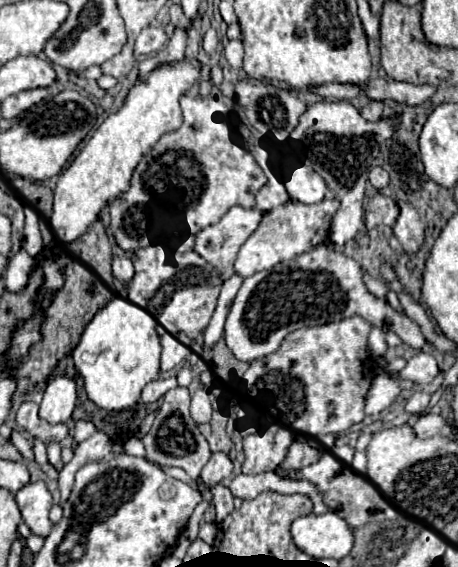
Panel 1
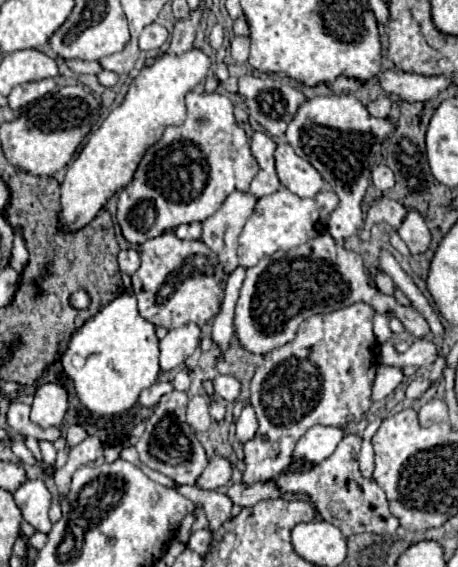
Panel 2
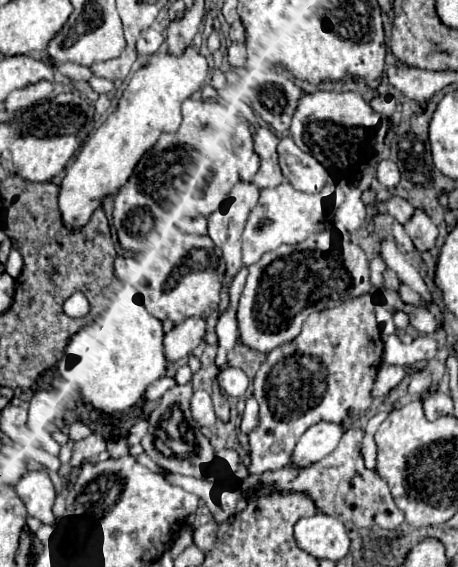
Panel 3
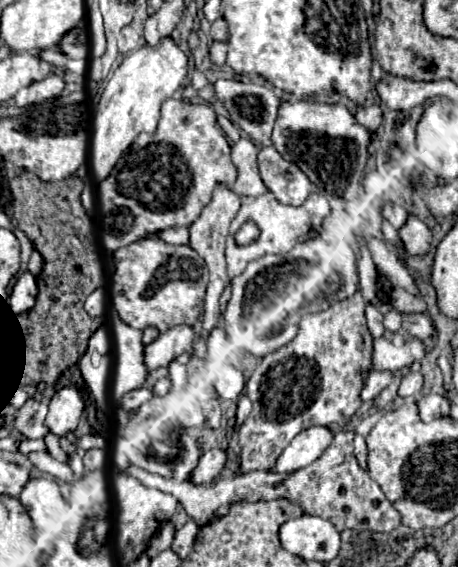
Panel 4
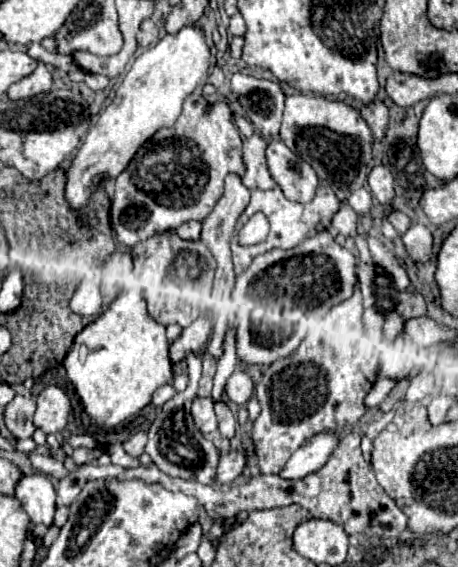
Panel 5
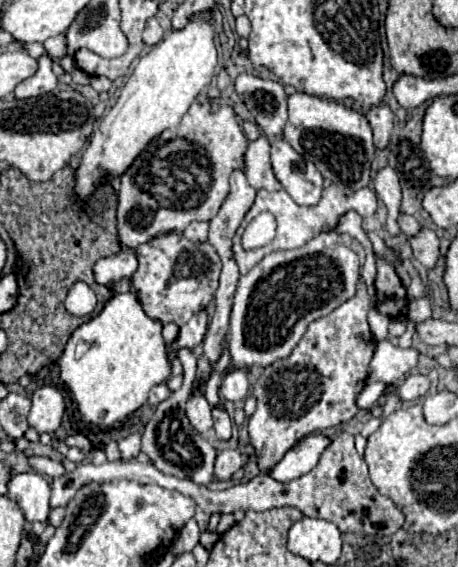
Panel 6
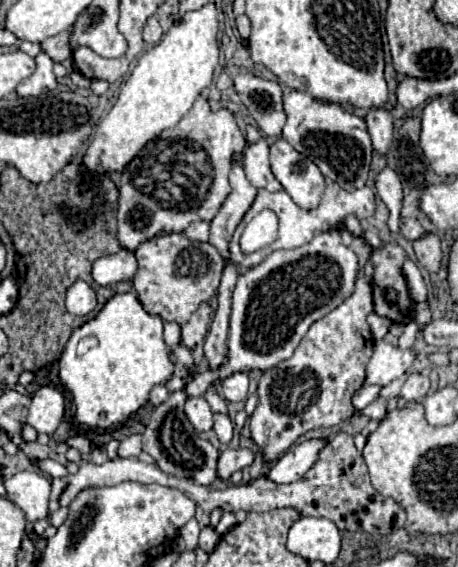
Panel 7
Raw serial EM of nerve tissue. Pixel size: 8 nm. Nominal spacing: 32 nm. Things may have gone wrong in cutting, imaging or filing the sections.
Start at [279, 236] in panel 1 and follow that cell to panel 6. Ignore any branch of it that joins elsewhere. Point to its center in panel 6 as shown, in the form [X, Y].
[297, 224]

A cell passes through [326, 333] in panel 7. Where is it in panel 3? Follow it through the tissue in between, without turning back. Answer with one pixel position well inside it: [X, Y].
[326, 375]

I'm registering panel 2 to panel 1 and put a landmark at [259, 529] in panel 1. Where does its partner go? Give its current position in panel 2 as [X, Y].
[260, 536]

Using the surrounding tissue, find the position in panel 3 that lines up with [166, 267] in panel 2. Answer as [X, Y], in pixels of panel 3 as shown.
[169, 261]

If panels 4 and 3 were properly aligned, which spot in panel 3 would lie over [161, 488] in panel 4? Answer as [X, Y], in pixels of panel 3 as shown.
[183, 485]

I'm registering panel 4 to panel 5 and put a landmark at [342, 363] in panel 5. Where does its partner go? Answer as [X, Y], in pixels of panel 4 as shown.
[334, 360]

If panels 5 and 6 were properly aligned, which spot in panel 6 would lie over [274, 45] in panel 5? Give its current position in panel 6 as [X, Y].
[279, 46]

